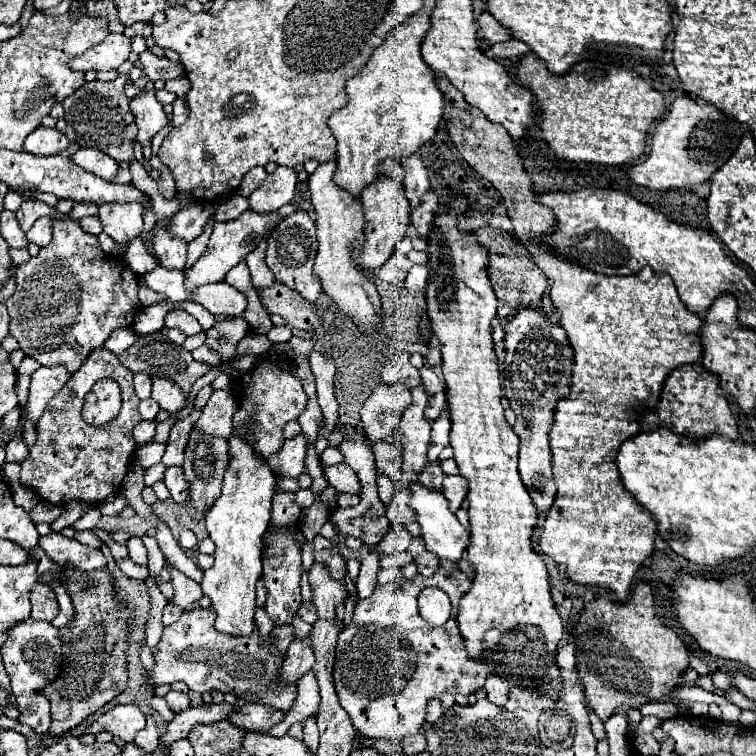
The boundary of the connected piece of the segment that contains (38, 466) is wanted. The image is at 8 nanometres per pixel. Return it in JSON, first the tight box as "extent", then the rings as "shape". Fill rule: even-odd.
{"extent":[20,349,142,505],"shape":[[[108,349],[92,351],[92,355],[88,355],[70,381],[48,401],[48,407],[36,425],[38,441],[30,449],[30,455],[20,464],[20,483],[54,505],[64,505],[72,499],[100,503],[108,495],[116,493],[136,449],[132,429],[142,421],[138,403],[140,399],[132,387],[132,371],[128,371]],[[104,377],[112,377],[120,383],[122,411],[110,421],[110,427],[92,427],[82,419],[80,409],[86,393],[98,379]]]}

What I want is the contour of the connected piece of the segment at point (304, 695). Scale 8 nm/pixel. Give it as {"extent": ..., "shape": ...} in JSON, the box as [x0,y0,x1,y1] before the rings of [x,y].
{"extent":[270,671,318,735],"shape":[[[308,671],[298,683],[296,683],[296,699],[294,699],[294,705],[292,709],[286,713],[284,721],[274,727],[270,733],[272,735],[286,735],[288,727],[296,721],[302,721],[306,719],[308,715],[314,715],[318,709],[318,687],[316,687],[316,679],[314,679],[314,673]]]}

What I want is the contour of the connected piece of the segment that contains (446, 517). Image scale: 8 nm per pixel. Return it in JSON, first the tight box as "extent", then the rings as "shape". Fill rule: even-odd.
{"extent":[410,479,470,563],"shape":[[[416,479],[412,483],[412,499],[410,499],[410,507],[416,511],[416,521],[422,527],[422,539],[426,541],[426,549],[436,553],[438,559],[448,559],[452,563],[458,563],[464,555],[464,551],[470,545],[470,533],[458,523],[456,515],[450,513],[448,509],[448,499],[444,499],[444,495],[440,491],[432,491],[432,489],[424,489],[420,485],[416,485]]]}

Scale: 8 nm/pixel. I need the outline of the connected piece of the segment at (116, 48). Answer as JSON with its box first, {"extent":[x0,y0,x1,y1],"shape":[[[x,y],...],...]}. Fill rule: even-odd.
{"extent":[70,35,130,71],"shape":[[[108,35],[104,43],[88,49],[84,55],[74,55],[70,65],[74,71],[110,71],[122,65],[130,55],[130,41],[126,35]]]}

